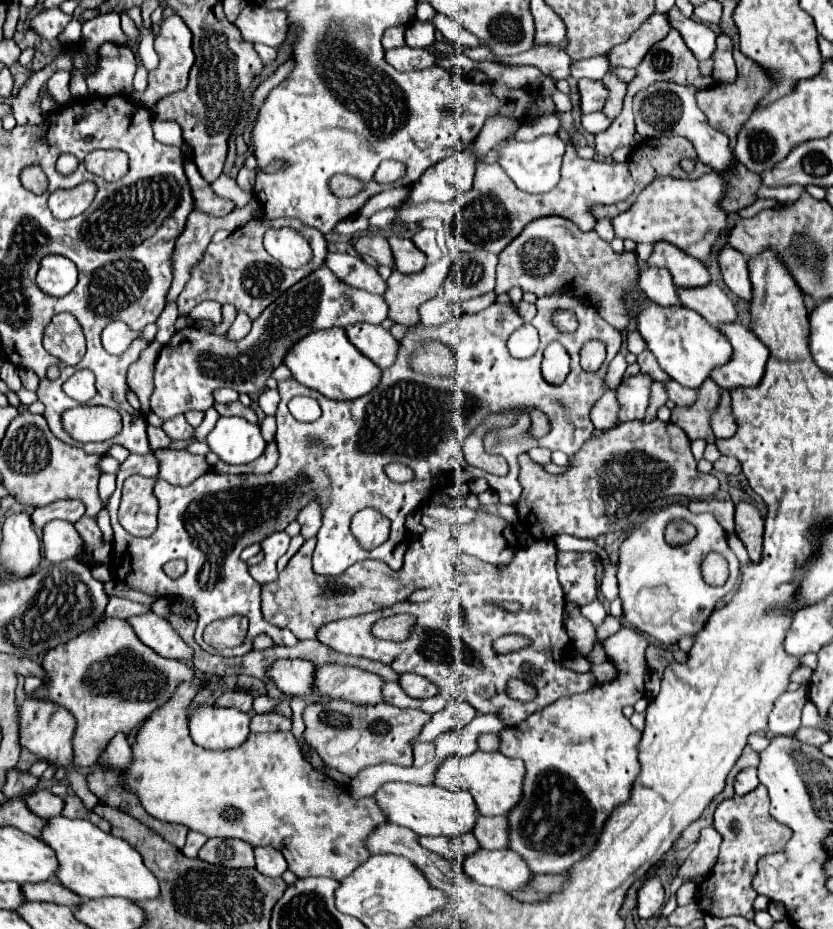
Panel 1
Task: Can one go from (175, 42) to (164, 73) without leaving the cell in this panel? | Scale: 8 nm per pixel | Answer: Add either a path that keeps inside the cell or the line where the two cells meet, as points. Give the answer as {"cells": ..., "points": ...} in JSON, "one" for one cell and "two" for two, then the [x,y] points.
{"cells":"one","points":[[170,58]]}

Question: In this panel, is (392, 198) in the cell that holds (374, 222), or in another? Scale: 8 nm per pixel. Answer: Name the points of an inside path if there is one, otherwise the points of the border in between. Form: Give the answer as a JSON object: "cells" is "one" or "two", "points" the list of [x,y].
{"cells":"two","points":[[368,219],[369,216],[372,216],[373,214],[380,212],[381,210],[400,207]]}

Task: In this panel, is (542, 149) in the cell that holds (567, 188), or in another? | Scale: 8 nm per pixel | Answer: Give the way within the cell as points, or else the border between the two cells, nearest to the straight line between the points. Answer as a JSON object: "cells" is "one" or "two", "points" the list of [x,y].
{"cells":"two","points":[[521,189],[528,193],[545,193],[555,188],[560,182],[562,159],[564,159],[569,141]]}

